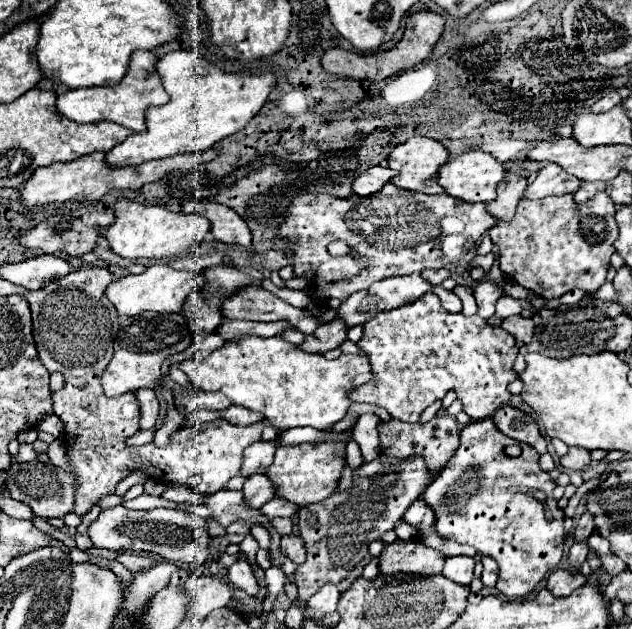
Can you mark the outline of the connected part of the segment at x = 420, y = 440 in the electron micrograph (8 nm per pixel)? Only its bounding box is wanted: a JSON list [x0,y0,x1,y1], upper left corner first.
[379,415,459,479]

